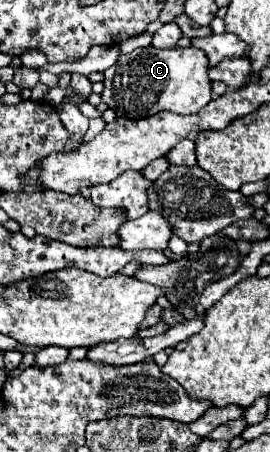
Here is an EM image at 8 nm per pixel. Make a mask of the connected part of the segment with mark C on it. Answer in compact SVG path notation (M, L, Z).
M154 46L136 48L130 54L122 54L114 66L104 70L104 92L102 102L108 104L118 116L126 118L144 118L162 110L170 110L176 114L198 114L212 100L212 82L208 78L208 58L202 50L196 48L172 48L160 50Z

